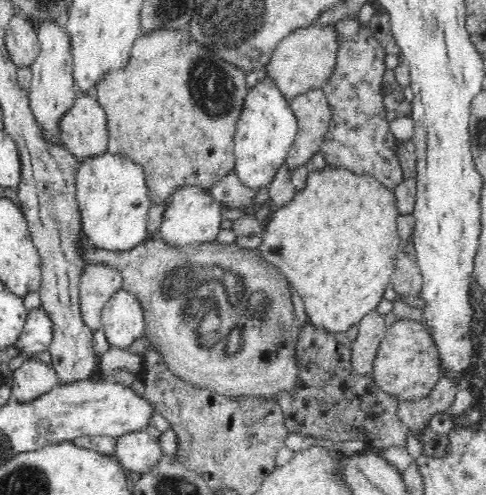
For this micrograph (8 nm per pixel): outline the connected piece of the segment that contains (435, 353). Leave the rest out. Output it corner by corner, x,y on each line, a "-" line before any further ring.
415,319
397,320
387,327
371,366
372,380
385,393
399,401
426,398
440,379
440,354
436,340
424,323

